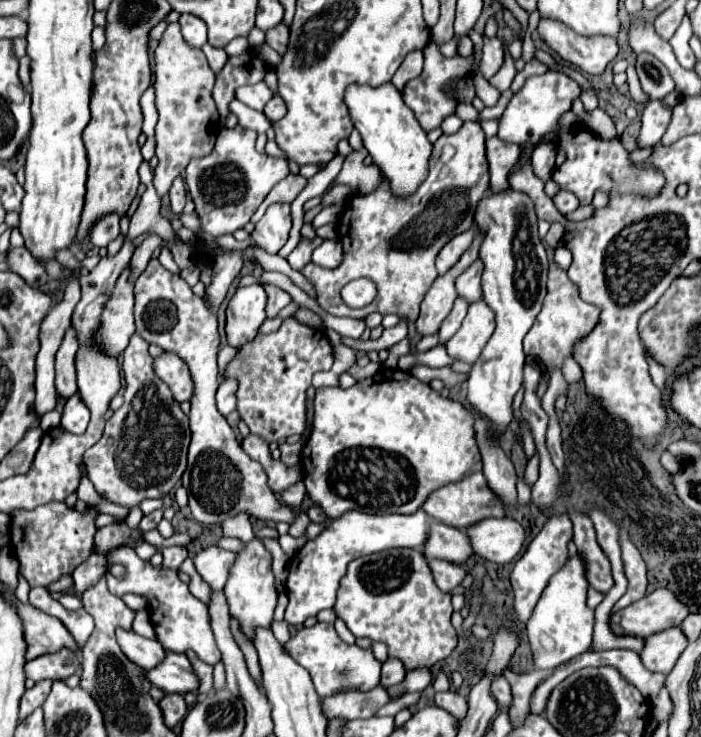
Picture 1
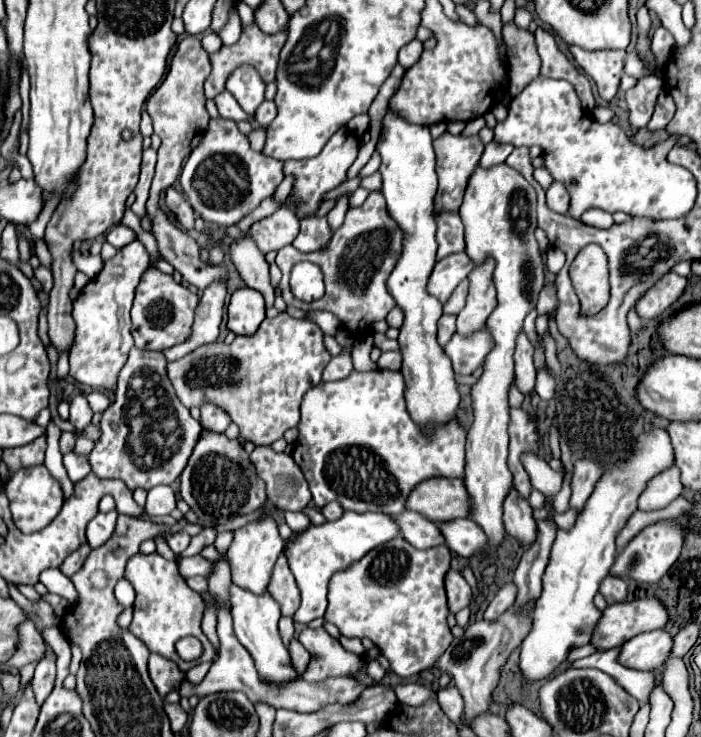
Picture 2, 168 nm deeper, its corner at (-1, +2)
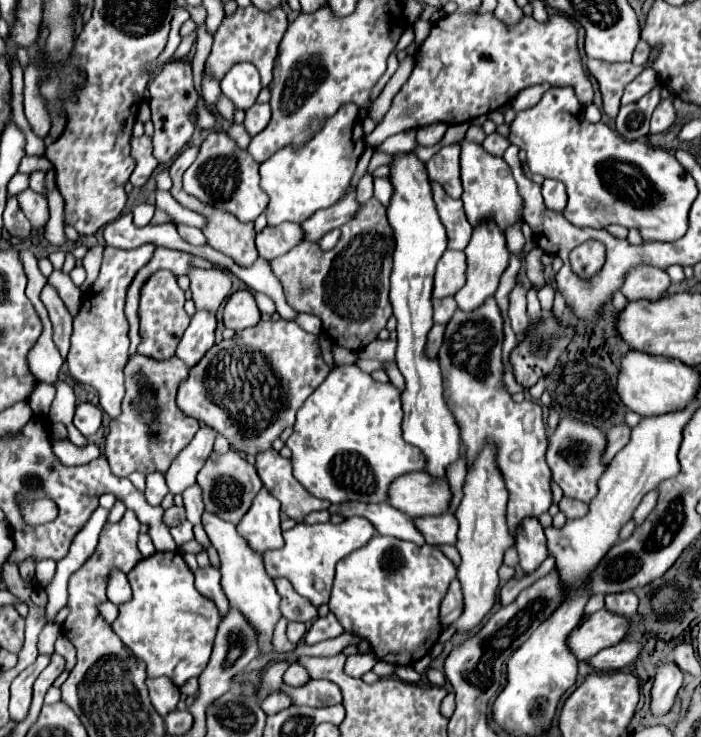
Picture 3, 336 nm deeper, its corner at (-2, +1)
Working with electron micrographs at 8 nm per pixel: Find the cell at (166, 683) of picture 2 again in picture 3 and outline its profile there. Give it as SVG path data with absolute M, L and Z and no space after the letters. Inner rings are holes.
M158 677L156 681L146 681L146 685L148 685L150 701L162 717L166 717L168 713L172 713L176 709L178 699L180 699L180 691L172 685L172 681L164 681Z

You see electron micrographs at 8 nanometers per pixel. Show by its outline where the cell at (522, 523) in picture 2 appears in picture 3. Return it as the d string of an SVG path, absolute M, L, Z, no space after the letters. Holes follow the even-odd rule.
M528 519L524 521L524 525L520 525L520 533L516 535L516 549L524 573L534 573L540 563L548 557L546 535L538 519Z

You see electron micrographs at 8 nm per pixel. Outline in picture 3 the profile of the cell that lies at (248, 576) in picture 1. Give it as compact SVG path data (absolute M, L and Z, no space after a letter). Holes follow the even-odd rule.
M262 487L254 497L252 507L238 523L238 529L258 553L280 549L284 545L280 531L280 501L270 495L266 487Z

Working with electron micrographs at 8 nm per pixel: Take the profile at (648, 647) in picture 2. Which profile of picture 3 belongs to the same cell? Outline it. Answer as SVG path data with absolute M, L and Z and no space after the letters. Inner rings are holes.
M620 641L612 647L602 649L594 657L590 657L586 663L594 671L618 671L618 669L634 663L634 659L640 655L640 649L642 647L636 641Z

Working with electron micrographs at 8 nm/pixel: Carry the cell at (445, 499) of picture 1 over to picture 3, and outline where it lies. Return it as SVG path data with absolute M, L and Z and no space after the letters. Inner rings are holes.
M424 471L400 475L388 487L388 503L410 517L440 515L448 511L448 497L452 497L448 481L432 481Z

